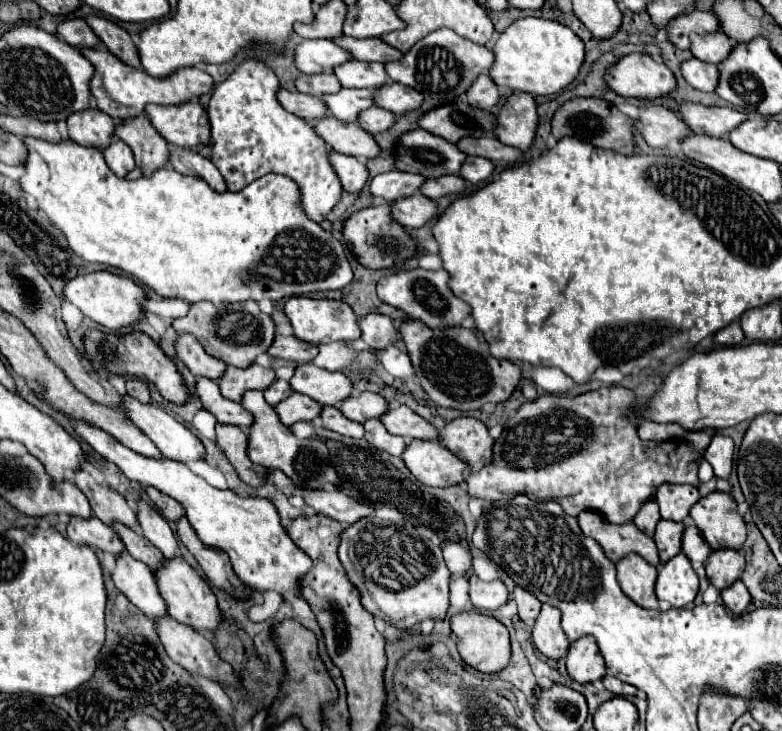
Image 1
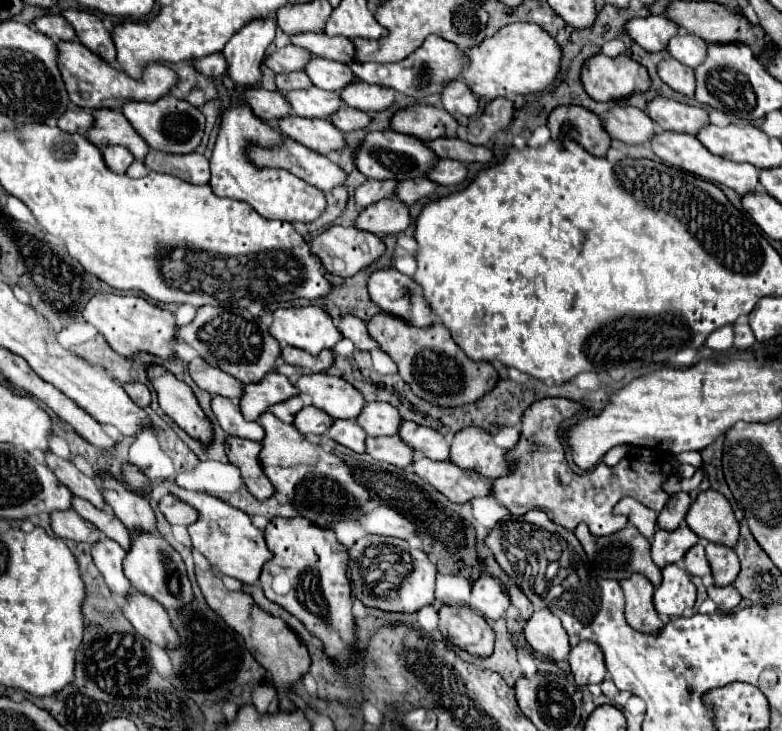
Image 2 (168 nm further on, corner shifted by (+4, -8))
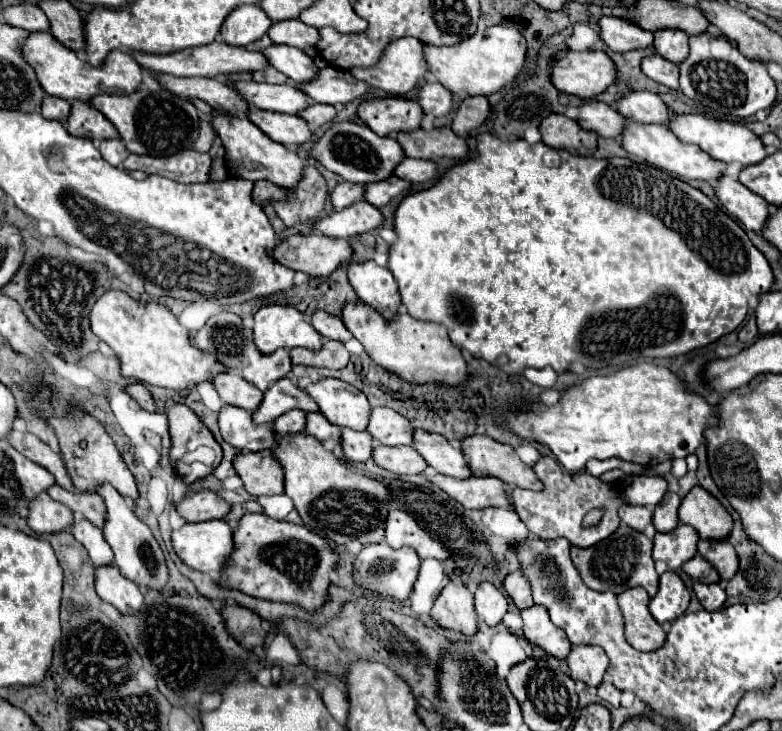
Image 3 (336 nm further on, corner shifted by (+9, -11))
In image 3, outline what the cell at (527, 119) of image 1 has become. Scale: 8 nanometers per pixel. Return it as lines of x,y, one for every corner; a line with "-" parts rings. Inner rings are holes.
475,96
475,98
465,98
463,104
459,106
455,118
453,118
453,132
461,138
467,138
467,134
475,128
479,128
487,116
489,116
489,100
483,96

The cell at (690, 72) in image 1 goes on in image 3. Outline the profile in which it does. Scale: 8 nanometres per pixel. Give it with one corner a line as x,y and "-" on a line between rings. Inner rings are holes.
659,54
647,56
641,64
641,70
655,82
671,88
671,90
679,90
679,66
671,64
669,60
663,60

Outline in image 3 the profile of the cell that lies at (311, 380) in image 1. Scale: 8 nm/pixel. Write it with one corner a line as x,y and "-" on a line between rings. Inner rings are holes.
323,378
305,386
305,392
319,404
319,412
337,426
351,430
365,430
371,414
371,406
363,392
355,386
337,380

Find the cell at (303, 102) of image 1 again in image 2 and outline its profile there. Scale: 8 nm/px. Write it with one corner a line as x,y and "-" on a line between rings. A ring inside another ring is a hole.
250,87
242,93
242,101
250,105
256,117
268,121
268,119
282,119
292,113
290,103
284,99
282,93
278,91
266,91
262,87

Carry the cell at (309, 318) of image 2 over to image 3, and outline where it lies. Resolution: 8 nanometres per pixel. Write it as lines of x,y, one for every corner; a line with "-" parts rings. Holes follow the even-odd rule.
279,304
263,306
255,314
253,340
263,354
271,354
277,348
295,346
317,352
323,346
321,334
297,308

